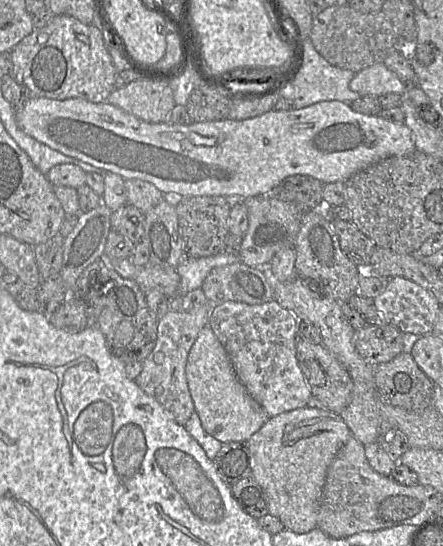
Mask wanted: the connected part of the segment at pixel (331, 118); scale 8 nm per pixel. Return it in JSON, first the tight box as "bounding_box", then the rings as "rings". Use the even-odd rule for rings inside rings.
{"bounding_box":[16,97,414,200],"rings":[[[34,97],[16,110],[19,128],[37,141],[62,154],[99,169],[120,175],[124,180],[139,179],[153,184],[166,197],[223,196],[244,200],[270,196],[286,177],[307,175],[323,184],[345,182],[358,171],[390,156],[414,151],[412,131],[402,122],[392,122],[380,115],[358,113],[342,101],[321,101],[300,109],[271,109],[244,119],[179,125],[148,123],[108,102],[93,103],[70,98],[54,100]]]}

